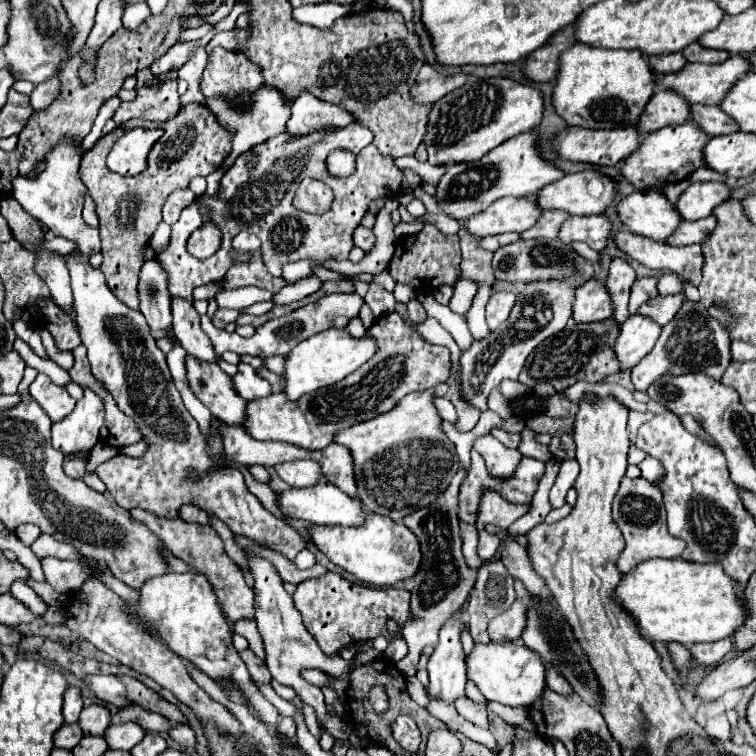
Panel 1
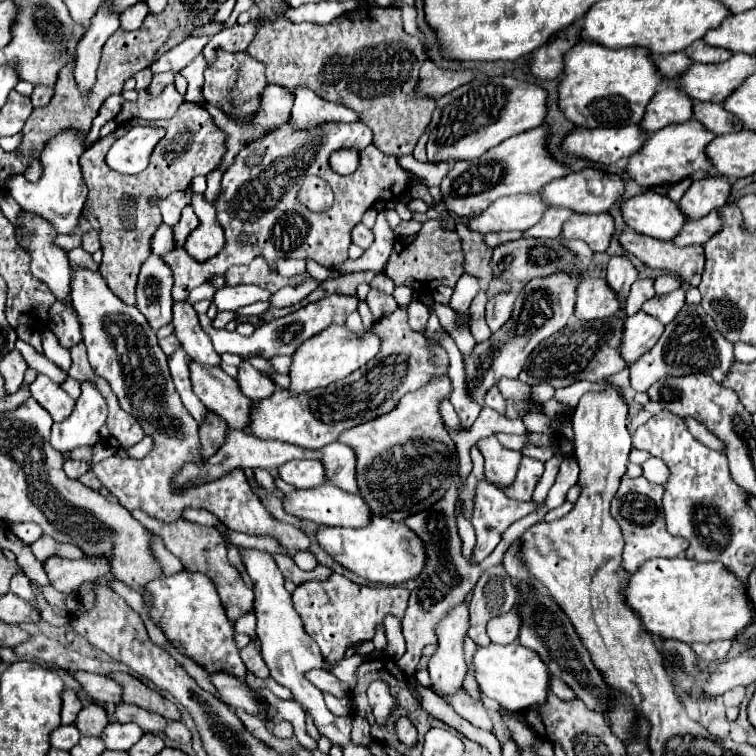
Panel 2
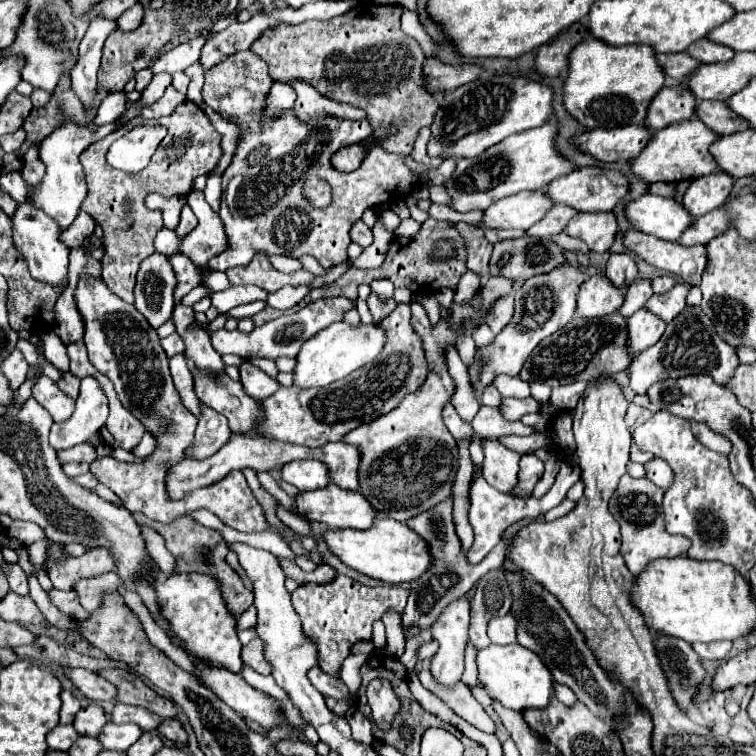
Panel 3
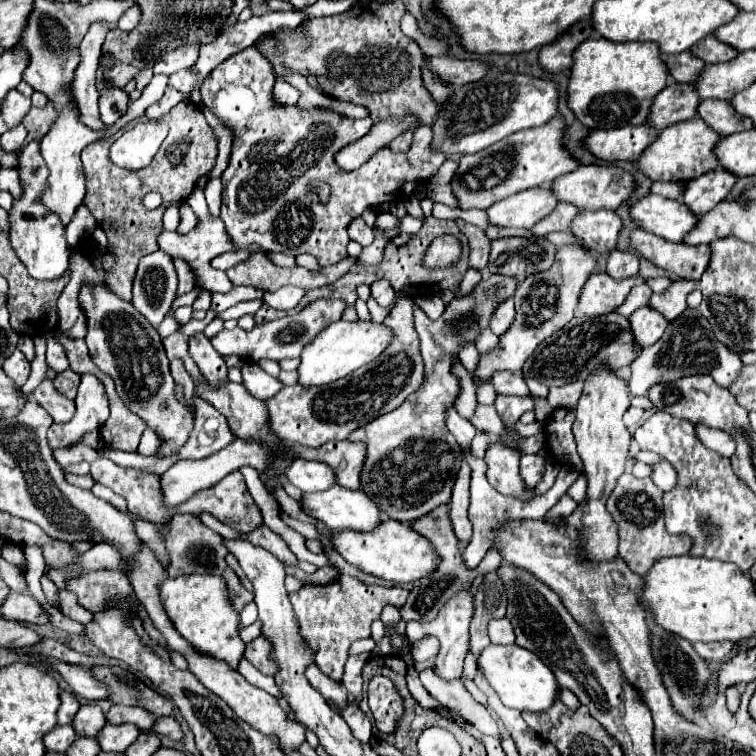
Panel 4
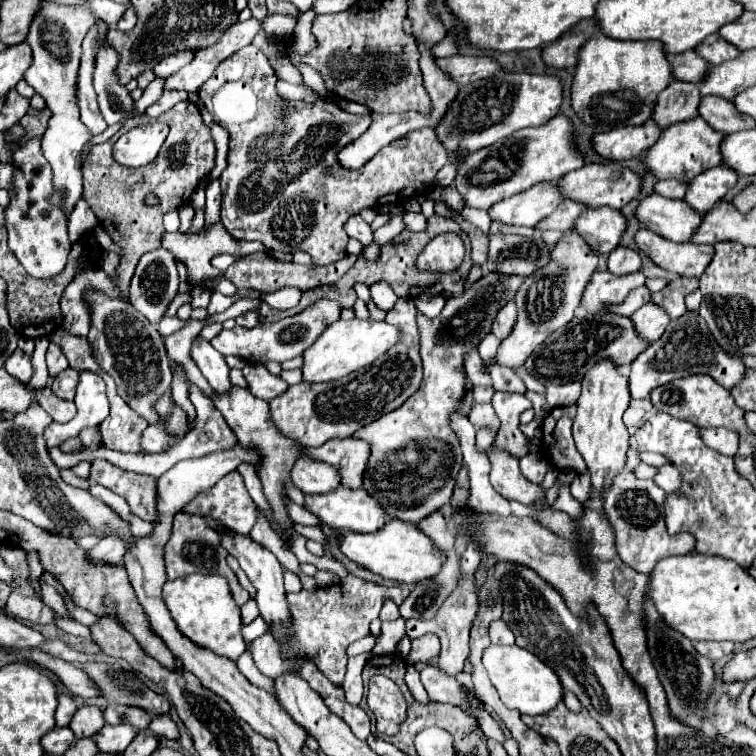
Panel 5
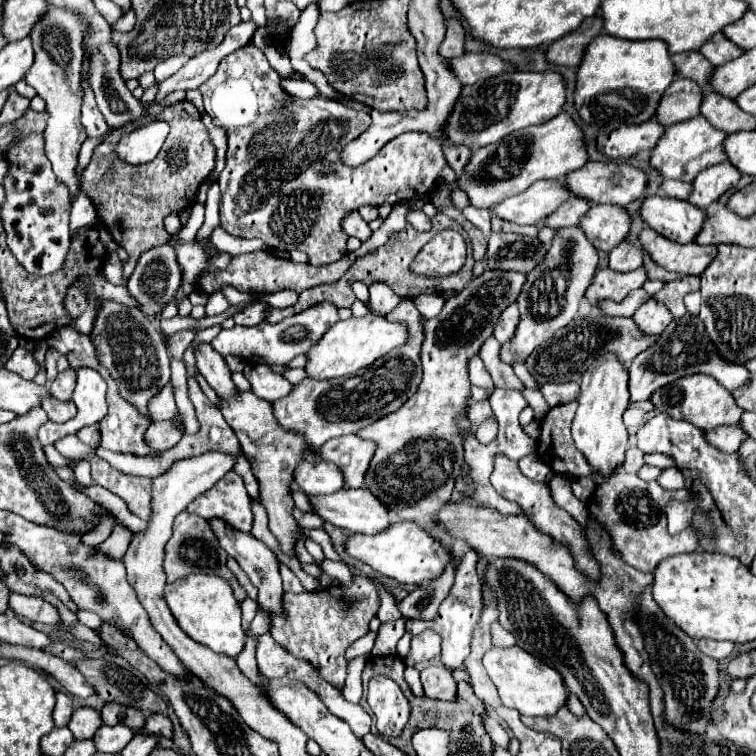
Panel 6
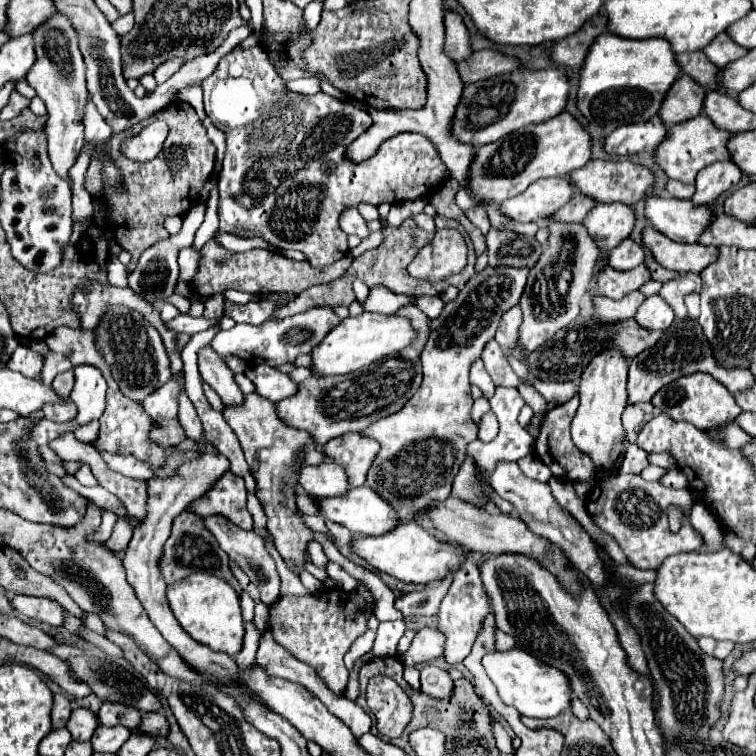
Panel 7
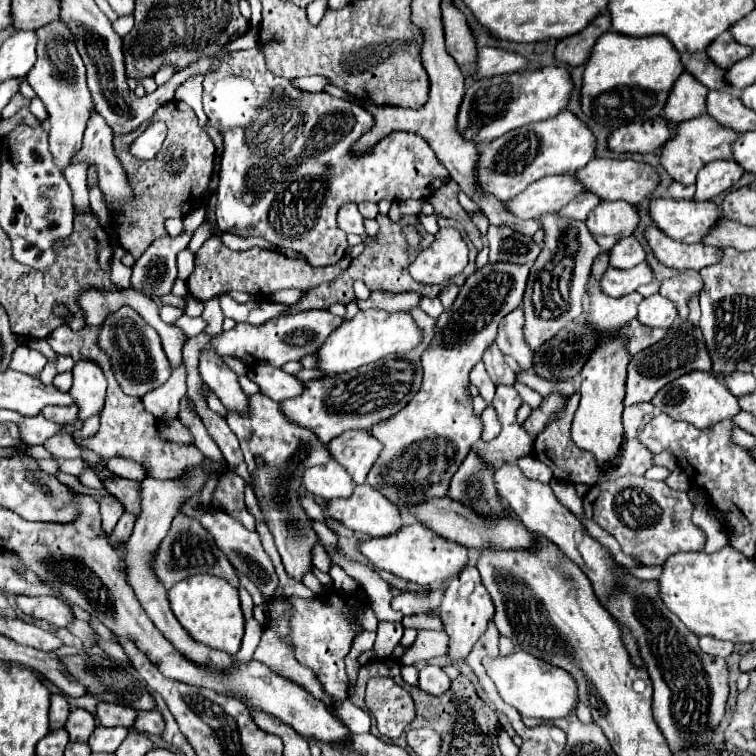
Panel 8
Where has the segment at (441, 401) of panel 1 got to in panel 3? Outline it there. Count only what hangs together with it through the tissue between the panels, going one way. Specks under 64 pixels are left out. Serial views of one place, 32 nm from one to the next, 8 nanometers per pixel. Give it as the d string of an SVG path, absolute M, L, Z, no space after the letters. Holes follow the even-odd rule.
M446 404L446 406L444 406L444 424L446 424L446 428L450 430L450 434L452 434L456 440L466 440L468 436L472 438L472 426L464 422L464 420L456 414L456 410L454 410L452 404Z

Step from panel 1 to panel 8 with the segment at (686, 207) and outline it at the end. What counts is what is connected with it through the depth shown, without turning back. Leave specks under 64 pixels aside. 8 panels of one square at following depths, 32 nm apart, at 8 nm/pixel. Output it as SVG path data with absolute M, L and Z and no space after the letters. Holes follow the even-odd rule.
M734 160L712 162L698 172L694 198L696 200L712 200L716 194L732 188L740 180L742 174L744 174L744 170L738 164L734 164Z

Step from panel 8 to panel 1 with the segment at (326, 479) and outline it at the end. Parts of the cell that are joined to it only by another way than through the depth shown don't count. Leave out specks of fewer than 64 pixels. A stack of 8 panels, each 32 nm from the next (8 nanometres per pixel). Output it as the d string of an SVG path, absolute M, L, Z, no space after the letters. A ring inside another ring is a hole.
M294 460L276 466L278 476L292 488L308 488L310 484L320 482L320 464L316 460Z

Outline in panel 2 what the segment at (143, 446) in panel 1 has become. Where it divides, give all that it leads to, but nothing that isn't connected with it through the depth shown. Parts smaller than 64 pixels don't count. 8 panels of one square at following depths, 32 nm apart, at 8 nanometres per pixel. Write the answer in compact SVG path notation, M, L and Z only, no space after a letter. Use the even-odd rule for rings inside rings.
M144 436L136 446L128 448L128 454L130 454L132 458L144 458L150 450L152 450L152 438L150 438L150 436Z

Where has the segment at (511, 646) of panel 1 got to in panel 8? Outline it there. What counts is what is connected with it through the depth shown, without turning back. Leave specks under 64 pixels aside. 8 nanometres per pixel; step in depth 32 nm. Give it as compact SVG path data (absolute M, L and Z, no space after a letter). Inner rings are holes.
M516 652L508 658L486 658L484 666L488 670L488 676L494 680L500 698L514 706L520 716L540 718L540 720L554 720L574 714L578 704L578 688L576 682L572 682L572 676L564 672L562 668L556 668L528 652Z

